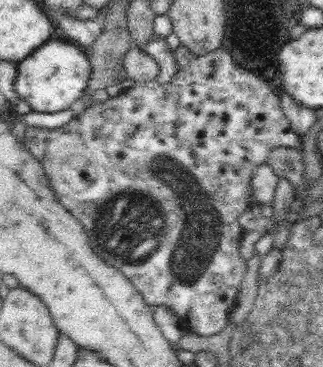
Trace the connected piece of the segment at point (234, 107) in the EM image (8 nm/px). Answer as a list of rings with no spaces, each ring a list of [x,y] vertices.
[[[181,43],[175,51],[181,72],[173,82],[161,83],[159,80],[150,83],[137,83],[117,97],[112,97],[102,103],[89,106],[77,115],[70,124],[62,128],[29,127],[24,143],[31,152],[43,161],[44,167],[52,180],[59,200],[88,230],[95,250],[107,260],[123,270],[126,276],[144,294],[149,304],[170,306],[183,320],[190,324],[190,330],[195,330],[203,336],[218,335],[234,320],[233,310],[237,306],[237,298],[242,294],[243,283],[249,272],[249,261],[241,254],[241,244],[246,230],[241,224],[241,216],[251,210],[255,199],[254,176],[259,166],[267,164],[277,147],[289,146],[303,148],[303,136],[295,131],[293,121],[287,116],[282,103],[279,85],[269,82],[263,74],[243,68],[235,56],[221,47],[220,50],[204,56],[197,56],[191,48]]]

